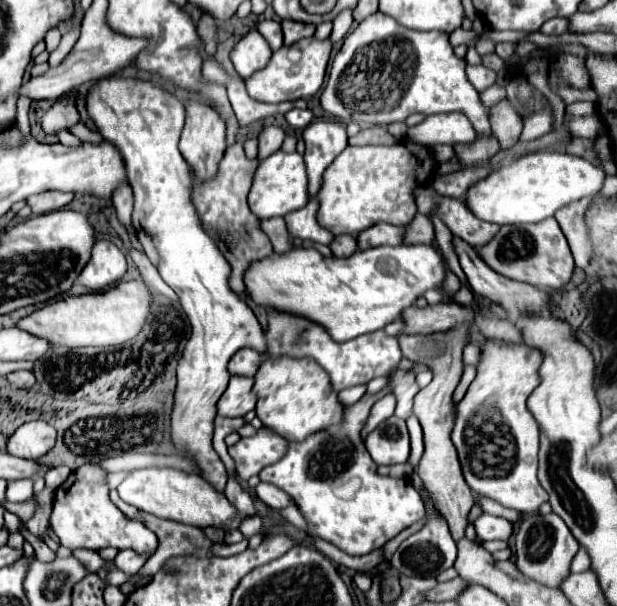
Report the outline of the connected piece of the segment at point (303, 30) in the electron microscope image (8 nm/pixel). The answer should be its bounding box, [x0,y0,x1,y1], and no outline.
[282,21,314,47]

